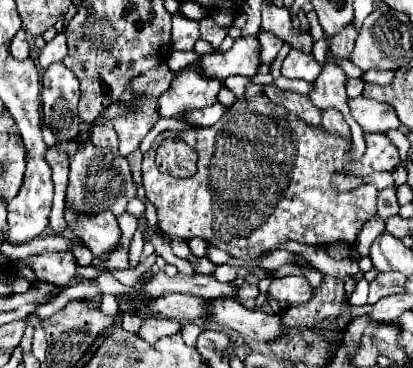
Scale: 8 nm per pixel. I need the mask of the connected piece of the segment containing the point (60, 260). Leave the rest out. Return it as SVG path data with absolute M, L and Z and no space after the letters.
M72 251L42 253L24 261L34 269L38 281L48 281L54 285L66 285L70 279L74 279L76 271L80 269Z

